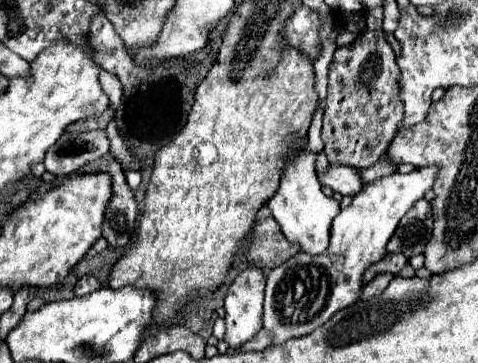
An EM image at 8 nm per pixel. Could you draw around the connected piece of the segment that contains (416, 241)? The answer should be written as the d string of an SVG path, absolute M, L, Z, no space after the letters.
M420 199L412 211L404 215L392 243L388 243L388 253L402 253L408 259L424 253L424 247L432 235L432 207L426 199Z

